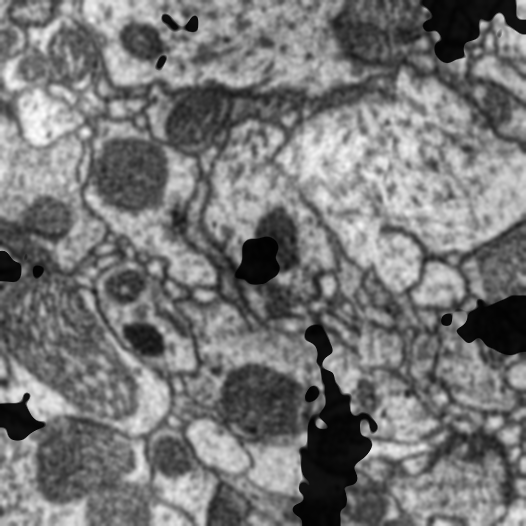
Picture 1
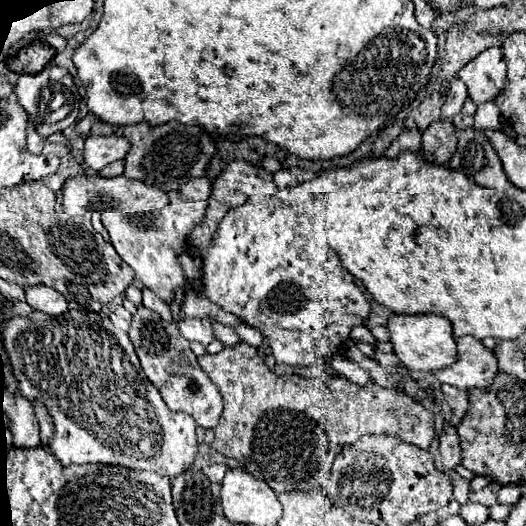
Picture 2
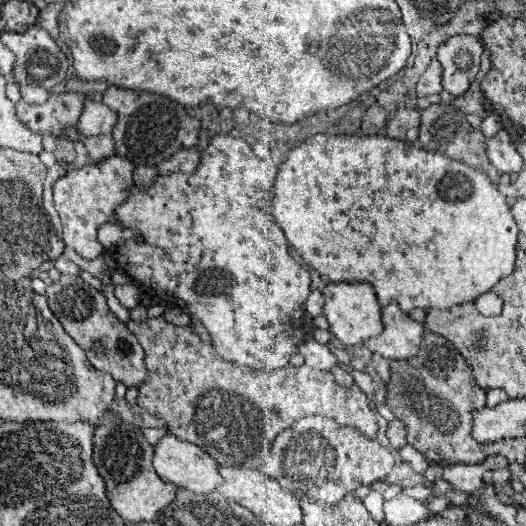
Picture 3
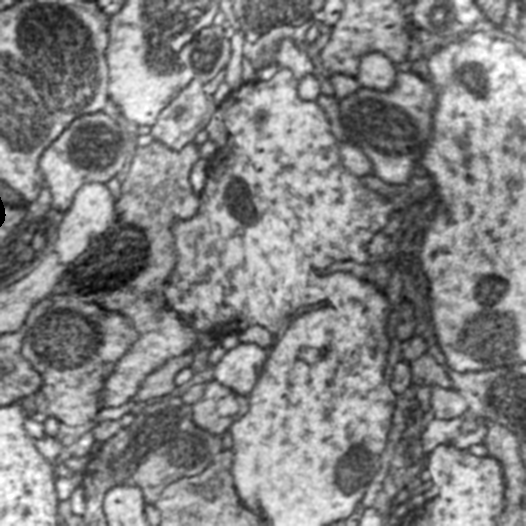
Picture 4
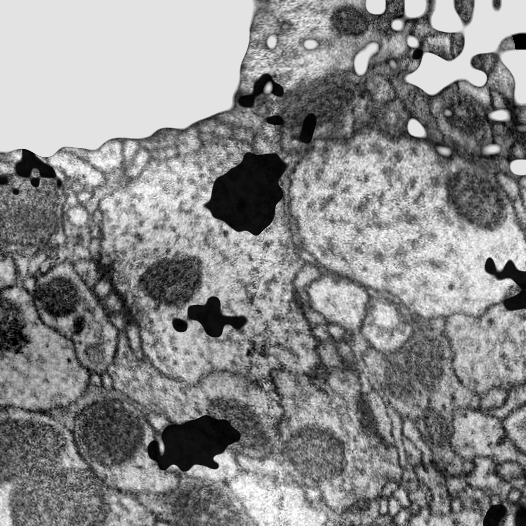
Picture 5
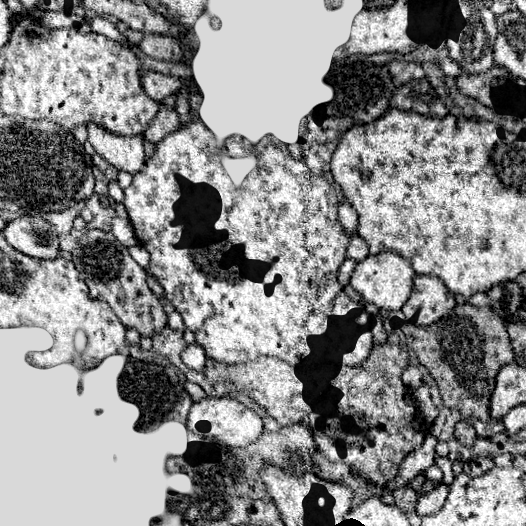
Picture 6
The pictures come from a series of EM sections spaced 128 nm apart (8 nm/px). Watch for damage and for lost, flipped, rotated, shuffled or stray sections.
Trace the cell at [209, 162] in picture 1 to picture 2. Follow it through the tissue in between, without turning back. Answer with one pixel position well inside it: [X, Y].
[197, 190]

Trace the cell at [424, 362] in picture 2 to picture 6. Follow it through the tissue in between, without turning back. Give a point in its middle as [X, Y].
[385, 281]

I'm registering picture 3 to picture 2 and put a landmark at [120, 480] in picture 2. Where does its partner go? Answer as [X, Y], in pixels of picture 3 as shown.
[46, 443]

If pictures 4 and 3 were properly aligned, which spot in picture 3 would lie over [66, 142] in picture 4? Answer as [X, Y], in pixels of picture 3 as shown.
[105, 475]

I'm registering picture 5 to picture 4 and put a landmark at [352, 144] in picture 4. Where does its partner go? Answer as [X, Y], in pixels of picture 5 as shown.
[175, 152]

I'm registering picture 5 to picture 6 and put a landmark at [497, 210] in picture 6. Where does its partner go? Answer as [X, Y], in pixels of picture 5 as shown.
[464, 248]

